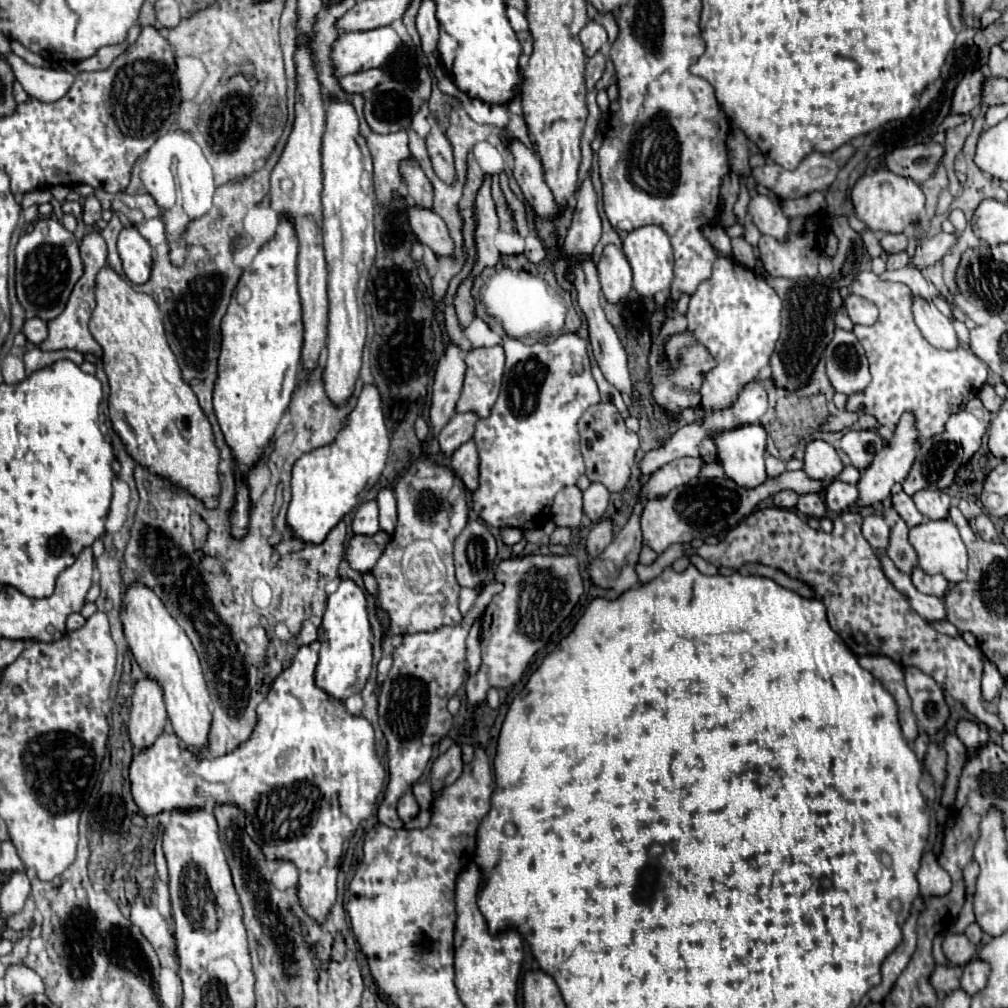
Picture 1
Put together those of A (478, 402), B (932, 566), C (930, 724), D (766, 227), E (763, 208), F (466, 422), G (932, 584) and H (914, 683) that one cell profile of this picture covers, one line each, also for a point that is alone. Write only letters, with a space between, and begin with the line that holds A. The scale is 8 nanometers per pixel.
A
B
C H
D E
F
G

